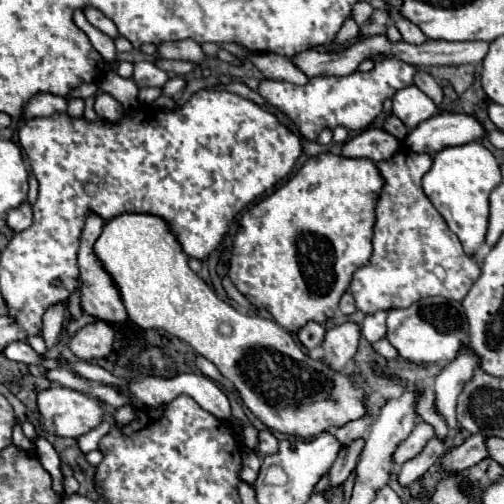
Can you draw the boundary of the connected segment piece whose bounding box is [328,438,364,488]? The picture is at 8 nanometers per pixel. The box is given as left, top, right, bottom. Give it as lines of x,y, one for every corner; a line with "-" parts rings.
358,438
354,442
350,442
350,446
344,446
340,452
338,452
338,458
336,462
332,464
330,472
328,472
328,478
330,478
330,488
336,488
340,484
346,482
346,478
350,476
350,472
356,468
356,462
358,462
358,456
364,448
364,440

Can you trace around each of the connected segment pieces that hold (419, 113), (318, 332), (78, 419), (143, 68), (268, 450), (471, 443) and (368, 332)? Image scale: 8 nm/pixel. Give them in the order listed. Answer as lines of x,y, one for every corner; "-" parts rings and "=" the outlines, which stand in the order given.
408,86
394,96
394,116
398,116
408,128
416,128
420,122
436,114
436,104
416,86
=
308,322
304,328
298,330
298,340
306,346
306,348
314,348
320,346
324,340
324,328
316,322
=
50,386
44,392
38,394
38,412
42,416
42,430
52,430
56,436
68,436
78,438
86,432
90,432
94,426
100,424
100,420
106,416
106,406
98,402
96,398
90,398
82,392
64,388
64,386
=
136,62
134,64
134,76
138,88
148,88
148,86
164,86
168,82
168,74
160,70
152,62
=
262,430
262,432
260,432
258,452
260,452
260,458
266,458
266,456
278,452
278,440
276,440
276,436
274,436
270,430
=
472,434
458,448
452,448
442,458
442,466
444,466
444,470
458,470
458,472
462,472
462,470
466,470
470,466
476,466
478,462
482,462
488,456
490,454
486,450
486,436
=
376,312
368,314
362,322
362,334
370,340
376,342
386,336
386,312

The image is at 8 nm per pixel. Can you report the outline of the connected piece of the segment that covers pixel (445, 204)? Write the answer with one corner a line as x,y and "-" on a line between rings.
478,142
450,146
434,156
430,172
422,178
422,186
434,208
442,214
448,228
460,238
464,250
474,254
484,242
488,228
488,196
500,184
500,164
488,148

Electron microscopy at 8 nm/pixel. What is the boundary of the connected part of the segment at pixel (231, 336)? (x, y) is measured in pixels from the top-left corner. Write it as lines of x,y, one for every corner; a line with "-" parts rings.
120,214
104,226
100,238
94,244
94,252
116,282
128,310
128,318
140,328
160,328
178,336
198,354
214,362
222,376
226,376
236,386
250,412
270,430
300,438
314,438
330,426
342,426
366,414
364,390
356,388
350,376
338,374
324,362
316,362
306,356
296,346
292,334
280,328
274,320
240,314
230,304
222,302
214,290
210,290
206,282
190,270
188,256
182,252
176,236
168,230
168,224
162,218
152,214

